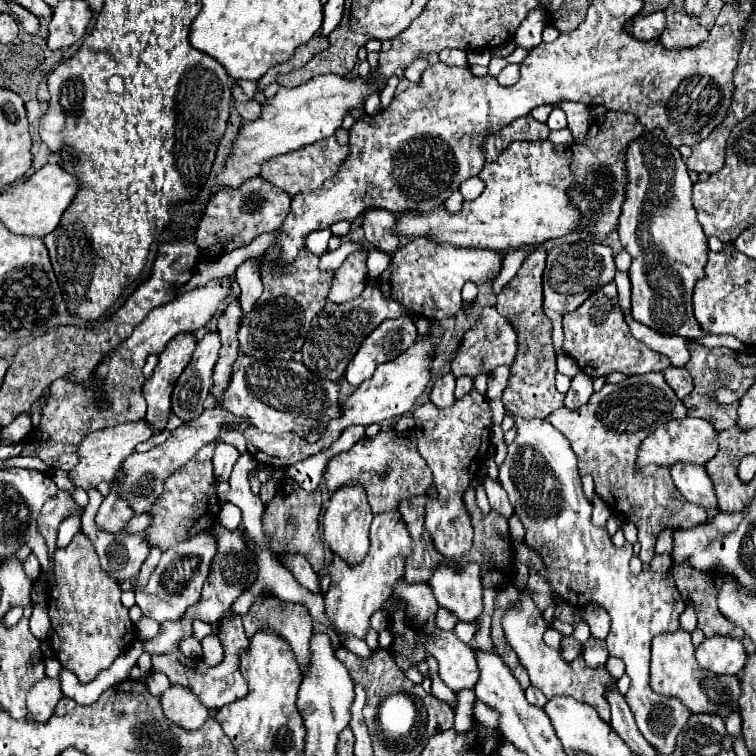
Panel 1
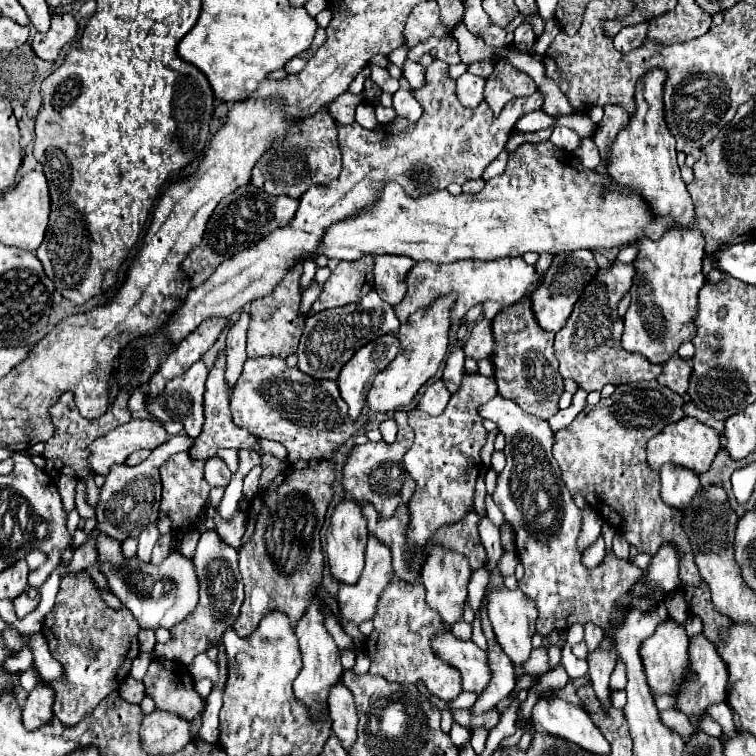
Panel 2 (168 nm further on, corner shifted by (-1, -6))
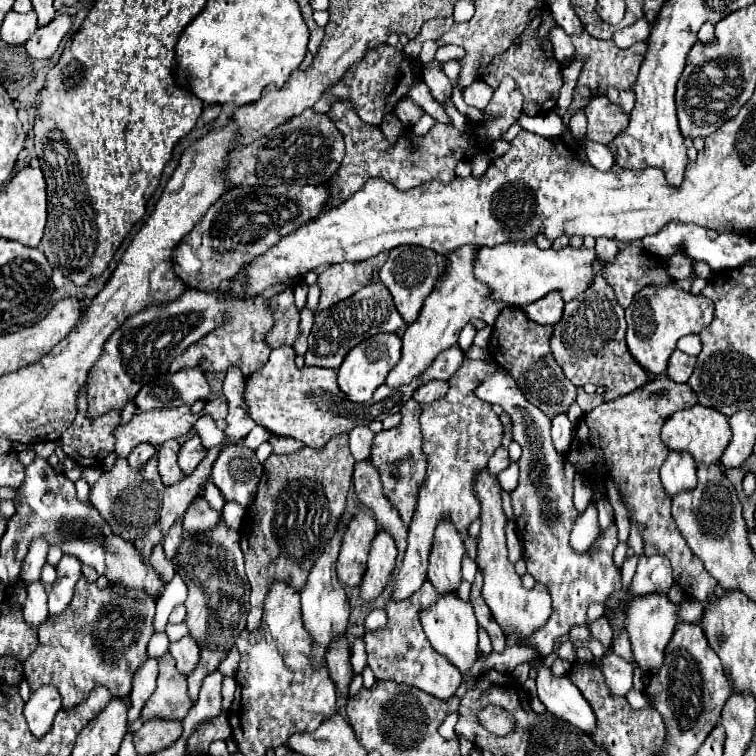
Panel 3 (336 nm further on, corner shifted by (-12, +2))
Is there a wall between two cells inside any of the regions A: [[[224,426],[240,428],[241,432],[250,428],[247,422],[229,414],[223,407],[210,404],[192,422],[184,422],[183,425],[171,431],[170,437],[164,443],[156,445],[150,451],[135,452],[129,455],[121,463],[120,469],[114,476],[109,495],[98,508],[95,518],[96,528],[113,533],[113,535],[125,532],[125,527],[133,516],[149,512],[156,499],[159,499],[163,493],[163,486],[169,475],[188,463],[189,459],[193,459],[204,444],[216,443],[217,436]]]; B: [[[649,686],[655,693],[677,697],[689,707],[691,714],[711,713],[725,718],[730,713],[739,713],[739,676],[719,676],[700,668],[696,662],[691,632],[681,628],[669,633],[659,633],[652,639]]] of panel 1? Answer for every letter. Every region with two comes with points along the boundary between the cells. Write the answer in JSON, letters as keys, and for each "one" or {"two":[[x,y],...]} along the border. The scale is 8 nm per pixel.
{"A":{"two":[[113,484],[116,486],[116,493],[128,505],[128,509],[133,515]]},"B":"one"}

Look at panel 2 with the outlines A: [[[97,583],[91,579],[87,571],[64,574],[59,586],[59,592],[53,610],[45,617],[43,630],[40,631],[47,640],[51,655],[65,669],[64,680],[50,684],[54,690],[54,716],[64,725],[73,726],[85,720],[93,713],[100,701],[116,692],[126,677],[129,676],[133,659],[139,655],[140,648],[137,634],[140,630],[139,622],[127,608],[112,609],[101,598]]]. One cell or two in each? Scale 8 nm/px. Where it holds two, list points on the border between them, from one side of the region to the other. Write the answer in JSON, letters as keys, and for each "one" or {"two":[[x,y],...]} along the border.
{"A":"one"}

